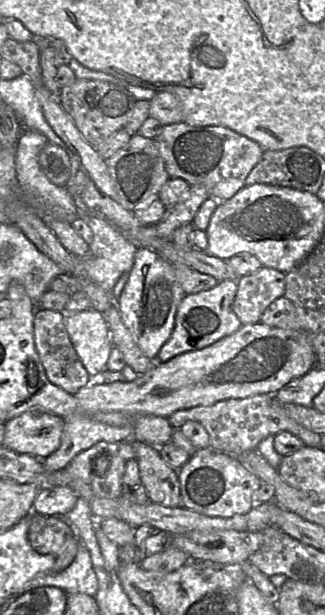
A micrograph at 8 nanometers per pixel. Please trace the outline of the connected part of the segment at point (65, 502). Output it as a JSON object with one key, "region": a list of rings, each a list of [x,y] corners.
{"region":[[[44,487],[39,489],[32,510],[42,515],[64,516],[73,509],[77,500],[77,494],[69,487]]]}

